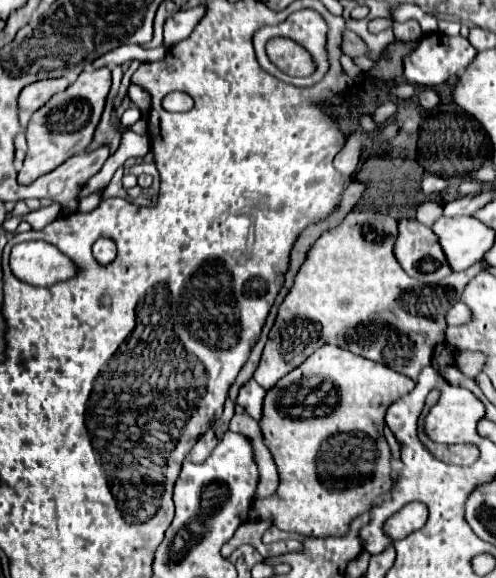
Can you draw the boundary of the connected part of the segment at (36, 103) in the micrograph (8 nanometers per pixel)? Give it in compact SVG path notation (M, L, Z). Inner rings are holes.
M45 79L45 81L37 81L33 85L27 85L17 101L19 107L19 117L22 121L30 118L31 115L45 105L55 93L63 91L69 85L67 79Z

